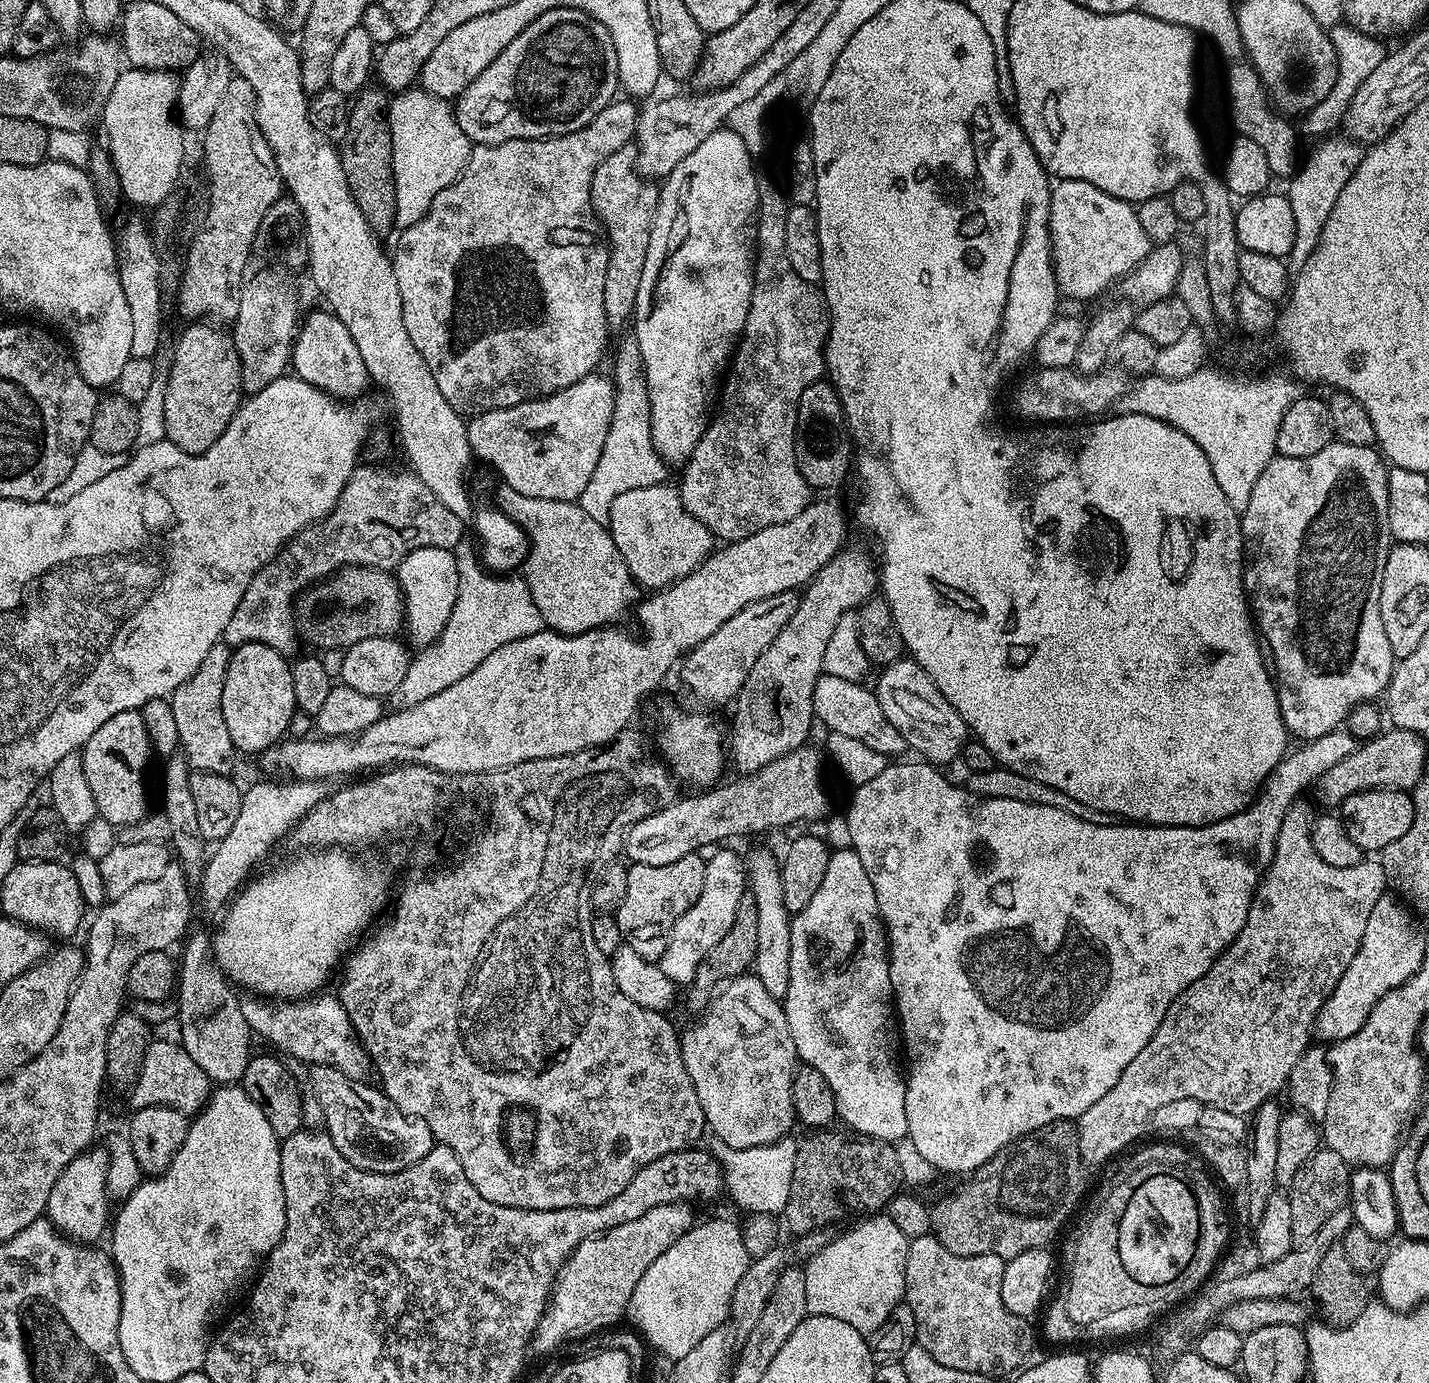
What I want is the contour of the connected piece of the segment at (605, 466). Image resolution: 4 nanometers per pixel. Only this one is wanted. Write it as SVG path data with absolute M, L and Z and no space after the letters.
M628 334L621 342L612 362L610 376L614 381L614 399L610 426L606 430L606 442L602 442L598 466L594 466L594 474L590 474L590 482L586 485L586 490L582 490L578 501L580 508L586 510L590 518L601 522L607 521L610 506L614 498L618 498L618 494L626 494L626 490L663 484L667 477L664 475L670 471L669 465L654 446L653 433L650 430L650 390L635 335Z

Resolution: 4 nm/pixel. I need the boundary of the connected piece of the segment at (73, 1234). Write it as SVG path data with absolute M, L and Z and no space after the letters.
M93 1147L82 1153L54 1182L54 1190L50 1190L48 1199L47 1219L51 1220L57 1230L77 1242L96 1242L100 1235L105 1235L110 1224L110 1212L108 1216L108 1204L110 1197L107 1192L107 1172L109 1165L109 1153Z

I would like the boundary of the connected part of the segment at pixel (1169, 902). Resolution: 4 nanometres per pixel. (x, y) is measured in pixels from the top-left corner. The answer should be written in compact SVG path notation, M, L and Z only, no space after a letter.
M1337 730L1328 732L1316 740L1310 740L1296 746L1300 748L1293 747L1285 755L1284 759L1278 762L1278 766L1274 766L1274 770L1264 779L1258 795L1248 807L1222 822L1214 822L1213 824L1198 826L1197 828L1162 828L1132 822L1114 822L1110 826L1098 826L1094 822L1086 822L1082 818L1074 818L1074 814L1066 814L1066 810L1054 810L1054 806L1034 806L1030 802L1010 802L1010 798L982 800L979 796L974 795L973 792L969 792L967 787L960 785L959 788L958 785L951 784L940 773L943 771L939 767L927 762L916 762L920 764L896 764L900 762L892 762L889 763L886 770L882 770L882 774L878 774L878 778L874 778L865 784L855 785L853 792L856 793L853 794L852 801L848 804L849 841L847 840L847 843L852 851L858 854L858 859L862 862L862 867L866 869L866 875L870 878L870 886L874 886L874 898L878 898L880 918L884 922L884 931L888 937L890 986L892 987L894 1007L898 1017L898 1028L902 1033L902 1052L906 1057L907 1137L914 1142L915 1149L922 1154L922 1157L926 1158L927 1162L930 1162L930 1166L941 1173L944 1171L971 1174L976 1169L981 1168L987 1160L994 1158L994 1154L998 1154L1002 1149L1007 1148L1009 1144L1014 1143L1014 1141L1021 1140L1026 1134L1030 1134L1047 1124L1055 1124L1057 1120L1075 1121L1086 1110L1090 1110L1090 1106L1094 1106L1094 1102L1098 1102L1098 1098L1103 1098L1112 1089L1114 1082L1118 1082L1118 1078L1122 1078L1122 1070L1126 1070L1126 1066L1130 1066L1130 1062L1134 1062L1134 1058L1138 1058L1138 1054L1142 1054L1142 1046L1146 1046L1146 1042L1150 1042L1150 1038L1154 1038L1154 1030L1158 1030L1162 1018L1166 1018L1166 1010L1170 1010L1174 998L1178 998L1178 994L1182 994L1182 990L1186 990L1186 986L1198 982L1198 978L1202 978L1206 974L1206 970L1210 970L1212 963L1228 949L1232 939L1242 930L1242 926L1246 926L1246 918L1252 905L1252 895L1256 892L1256 887L1260 885L1260 878L1265 871L1266 865L1271 861L1272 852L1276 849L1278 830L1282 826L1286 814L1297 801L1299 796L1296 795L1307 784L1309 787L1319 780L1320 777L1324 776L1326 770L1330 770L1330 766L1335 766L1338 762L1342 762L1342 758L1346 758L1346 754L1350 754L1357 746L1357 737L1353 736L1351 732Z

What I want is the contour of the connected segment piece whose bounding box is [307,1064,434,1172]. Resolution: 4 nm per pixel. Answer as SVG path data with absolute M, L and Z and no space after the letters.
M325 1064L311 1065L307 1083L318 1102L322 1102L328 1137L354 1166L367 1172L401 1172L414 1166L414 1162L422 1162L434 1147L430 1126L391 1104L379 1087L371 1088L368 1082L350 1078Z

